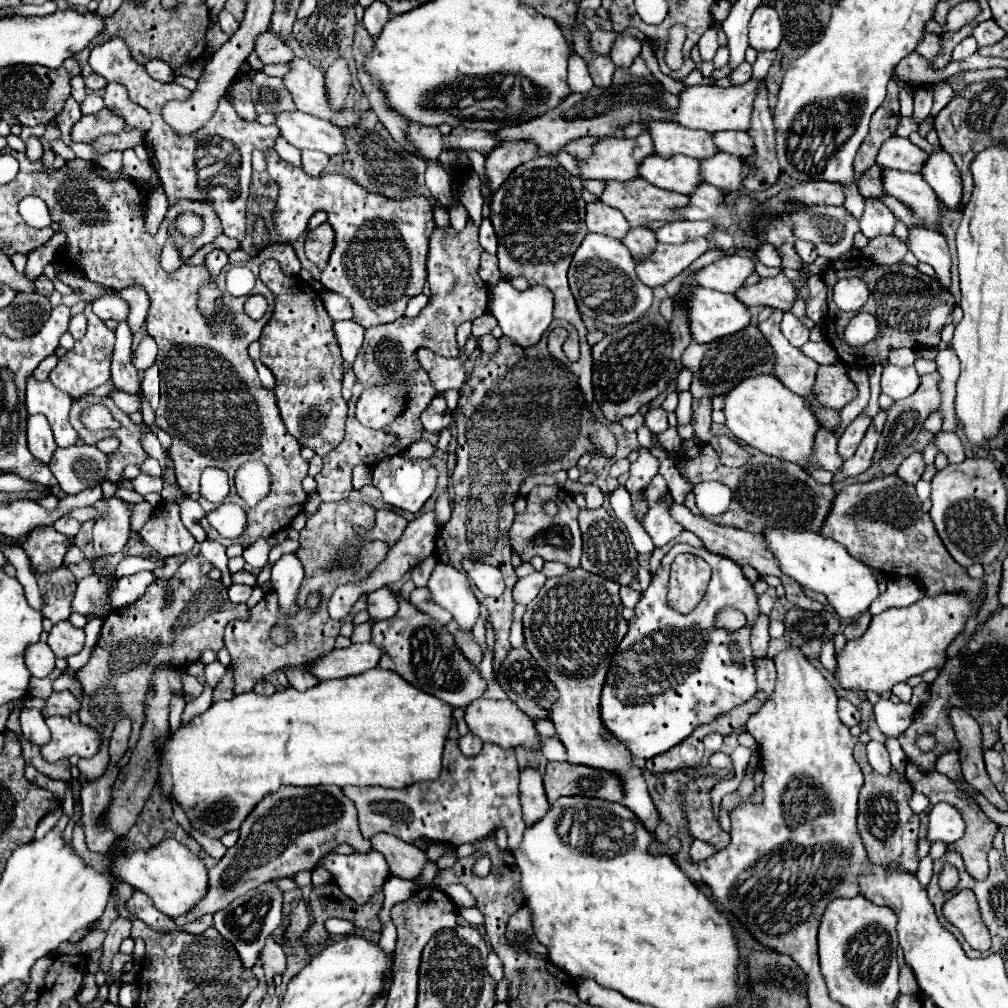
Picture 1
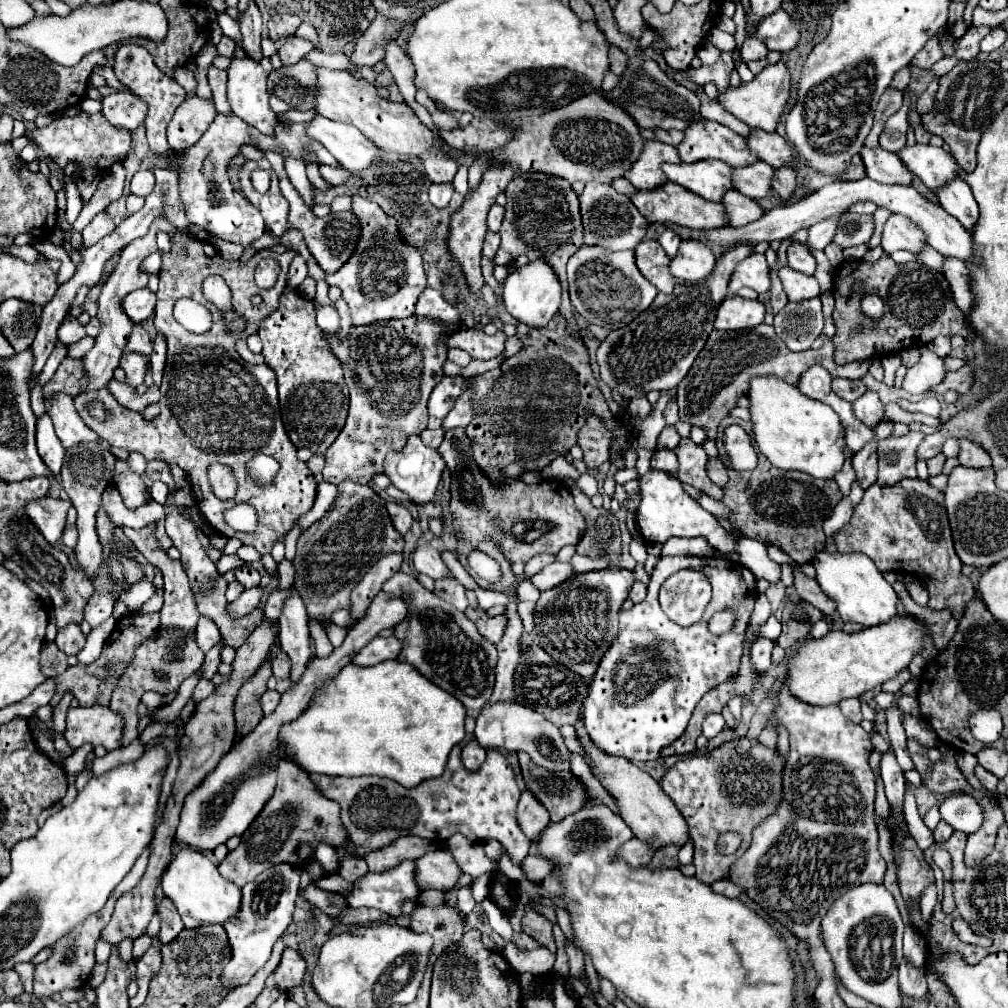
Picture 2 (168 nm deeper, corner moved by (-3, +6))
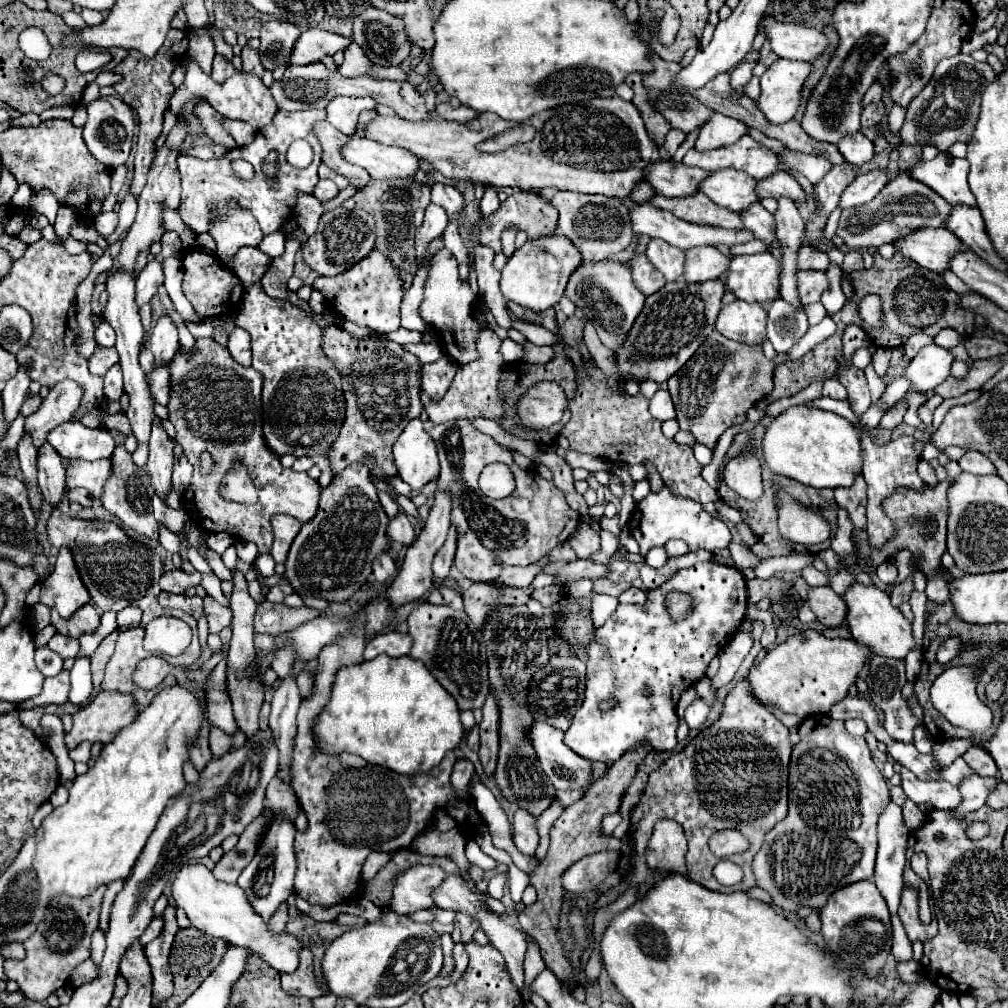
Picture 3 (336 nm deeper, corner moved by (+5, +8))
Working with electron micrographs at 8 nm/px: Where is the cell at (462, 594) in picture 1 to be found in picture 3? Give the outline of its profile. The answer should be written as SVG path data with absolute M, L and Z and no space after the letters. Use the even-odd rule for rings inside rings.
M403 512L389 522L387 534L389 534L391 540L401 542L401 544L405 544L405 546L411 546L411 544L415 542L415 538L417 538L417 536L415 536L415 530L413 530L413 526L411 526L411 522L409 522L409 518L407 518Z

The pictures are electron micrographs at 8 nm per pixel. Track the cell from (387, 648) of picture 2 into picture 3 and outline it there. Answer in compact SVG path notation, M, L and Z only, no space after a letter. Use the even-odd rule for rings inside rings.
M385 632L385 634L377 634L375 638L371 638L365 646L363 658L365 660L373 660L379 654L387 654L387 656L405 656L411 650L411 636L409 634L401 634L401 632Z

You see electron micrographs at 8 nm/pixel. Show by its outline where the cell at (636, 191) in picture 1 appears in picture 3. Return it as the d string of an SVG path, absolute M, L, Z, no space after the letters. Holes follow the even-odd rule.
M695 192L695 196L683 196L683 198L653 196L649 202L655 204L657 208L673 212L677 218L685 222L711 224L721 228L743 228L737 212L731 212L727 208L713 204L703 192Z

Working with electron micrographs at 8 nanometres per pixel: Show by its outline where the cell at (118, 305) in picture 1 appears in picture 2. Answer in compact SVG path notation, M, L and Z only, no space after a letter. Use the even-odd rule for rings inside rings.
M143 288L143 290L135 290L131 292L125 300L123 300L123 308L127 312L127 316L133 320L133 322L143 322L151 316L153 308L155 308L155 294L149 290L149 288Z

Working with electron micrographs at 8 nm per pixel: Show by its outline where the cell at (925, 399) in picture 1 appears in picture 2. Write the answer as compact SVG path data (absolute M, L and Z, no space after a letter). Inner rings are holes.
M963 366L957 372L947 372L947 378L939 386L935 386L933 394L945 394L947 390L955 390L959 396L965 396L971 390L973 382L975 382L975 376L973 376L971 368Z

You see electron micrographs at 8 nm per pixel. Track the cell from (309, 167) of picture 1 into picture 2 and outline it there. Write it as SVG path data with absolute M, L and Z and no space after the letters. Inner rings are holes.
M327 164L319 166L319 170L321 170L321 176L323 176L329 184L333 184L333 186L347 184L347 180L351 178L351 172L349 172L349 170L335 170L335 168L327 166Z

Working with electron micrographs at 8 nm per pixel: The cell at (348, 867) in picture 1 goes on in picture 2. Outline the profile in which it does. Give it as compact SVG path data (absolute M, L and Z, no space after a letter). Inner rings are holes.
M401 862L395 870L383 874L367 874L353 884L353 892L347 896L351 908L377 908L393 918L401 916L405 900L413 900L421 894L415 882L415 862Z

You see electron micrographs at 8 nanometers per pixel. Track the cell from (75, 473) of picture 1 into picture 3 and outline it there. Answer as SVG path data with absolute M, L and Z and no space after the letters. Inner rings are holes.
M61 548L55 562L55 570L41 584L39 602L49 608L57 608L63 618L69 618L77 608L81 608L89 600L91 596L87 588L83 588L83 580L71 556L71 548Z

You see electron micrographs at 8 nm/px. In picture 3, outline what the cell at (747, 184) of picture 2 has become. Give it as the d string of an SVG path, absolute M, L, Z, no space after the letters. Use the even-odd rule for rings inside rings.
M781 170L773 172L771 176L767 176L767 178L763 178L763 180L757 180L755 194L759 196L759 200L763 200L763 198L781 198L781 196L787 196L787 198L799 202L799 200L805 198L805 194L803 194L799 182L797 182L793 176L789 176L787 172L781 172Z

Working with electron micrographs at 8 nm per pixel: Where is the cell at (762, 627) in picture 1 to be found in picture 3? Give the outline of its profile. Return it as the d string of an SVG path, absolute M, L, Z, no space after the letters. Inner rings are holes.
M743 676L735 688L725 698L725 710L721 718L707 730L703 730L691 744L681 752L671 754L657 770L649 774L649 784L641 796L639 806L631 814L631 840L637 850L635 876L631 876L631 886L639 886L639 896L643 896L653 884L649 868L643 860L647 840L651 836L655 822L659 818L671 818L679 822L685 830L689 850L687 850L687 878L693 882L719 892L739 892L755 886L755 876L751 872L751 860L761 848L763 836L779 820L787 816L787 766L791 756L789 730L783 726L751 692L747 676ZM723 828L735 828L749 840L749 850L735 854L731 860L743 868L745 876L741 884L723 886L715 880L713 868L719 858L707 846L713 832Z

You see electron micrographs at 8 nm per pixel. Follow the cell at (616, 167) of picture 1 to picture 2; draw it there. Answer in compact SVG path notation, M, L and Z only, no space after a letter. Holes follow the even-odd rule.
M649 140L647 146L643 148L639 162L635 162L635 166L631 168L631 174L627 174L627 180L639 190L655 190L669 182L665 172L661 170L661 164L665 164L665 162L679 164L681 158L679 158L677 150L659 140L655 140L655 142Z

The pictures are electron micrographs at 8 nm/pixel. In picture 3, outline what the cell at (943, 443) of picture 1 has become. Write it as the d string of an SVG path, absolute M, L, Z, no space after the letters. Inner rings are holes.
M967 450L965 456L959 460L959 466L963 472L971 474L995 474L995 466L987 460L987 456L975 450Z

